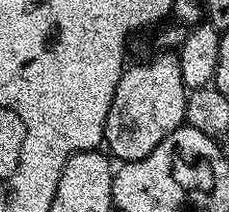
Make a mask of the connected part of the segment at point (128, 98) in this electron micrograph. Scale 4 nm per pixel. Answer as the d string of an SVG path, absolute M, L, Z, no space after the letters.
M159 52L148 62L128 65L119 77L117 92L113 92L113 104L109 104L109 116L105 120L103 140L110 157L124 163L149 156L165 136L184 125L188 93L187 85L181 80L178 53Z

